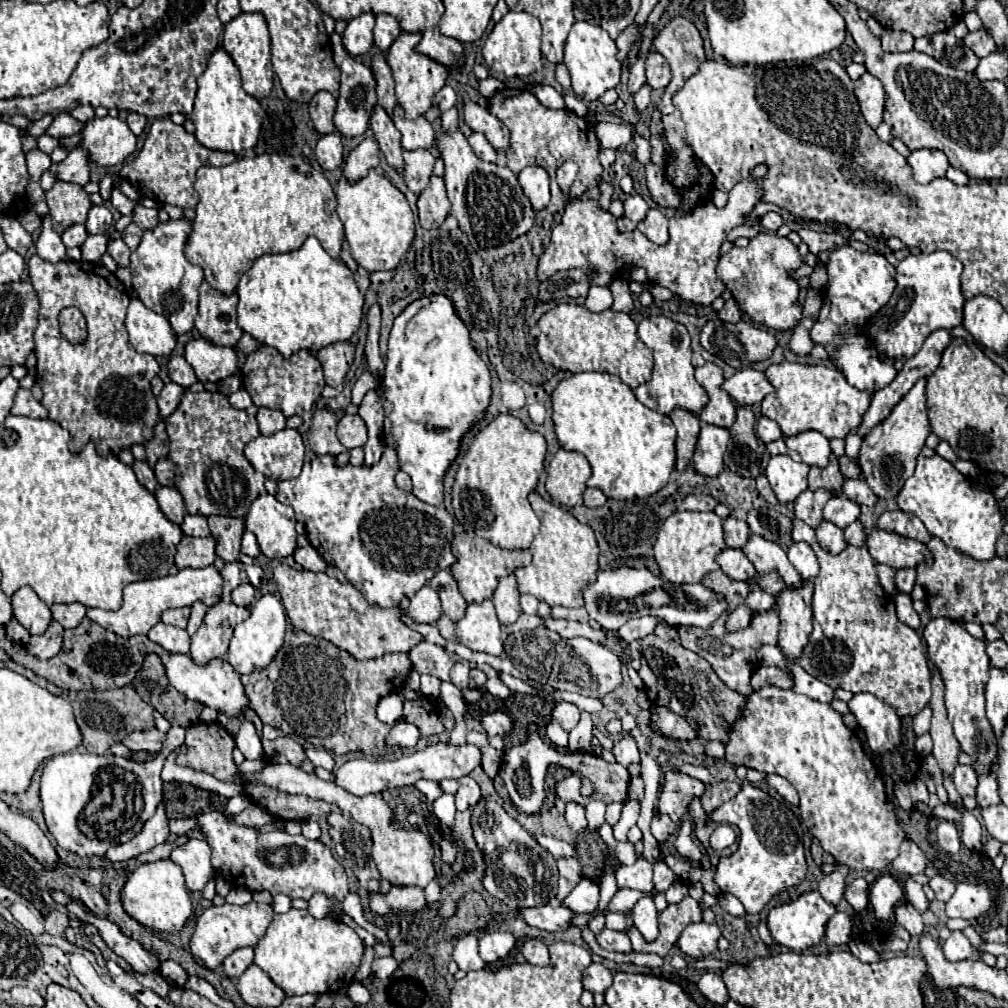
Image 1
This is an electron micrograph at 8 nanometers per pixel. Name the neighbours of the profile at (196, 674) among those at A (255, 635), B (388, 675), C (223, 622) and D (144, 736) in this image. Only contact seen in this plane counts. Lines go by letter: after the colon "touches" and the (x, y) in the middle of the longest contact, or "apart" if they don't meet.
A: touches (233, 667)
B: touches (244, 690)
C: touches (205, 663)
D: apart

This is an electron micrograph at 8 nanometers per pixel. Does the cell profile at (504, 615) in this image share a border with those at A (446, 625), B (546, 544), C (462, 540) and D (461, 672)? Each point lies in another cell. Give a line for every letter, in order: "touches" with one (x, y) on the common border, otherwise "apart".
A: apart
B: touches (516, 583)
C: touches (497, 583)
D: apart

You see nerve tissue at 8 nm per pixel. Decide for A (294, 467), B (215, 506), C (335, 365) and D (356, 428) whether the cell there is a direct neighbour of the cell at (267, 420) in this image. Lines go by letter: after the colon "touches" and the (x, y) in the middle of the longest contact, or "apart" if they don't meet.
A: touches (274, 432)
B: touches (257, 425)
C: apart
D: apart

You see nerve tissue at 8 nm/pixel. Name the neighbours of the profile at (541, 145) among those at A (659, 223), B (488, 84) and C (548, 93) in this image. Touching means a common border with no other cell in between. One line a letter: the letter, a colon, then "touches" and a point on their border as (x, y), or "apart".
A: apart
B: touches (496, 92)
C: touches (543, 104)

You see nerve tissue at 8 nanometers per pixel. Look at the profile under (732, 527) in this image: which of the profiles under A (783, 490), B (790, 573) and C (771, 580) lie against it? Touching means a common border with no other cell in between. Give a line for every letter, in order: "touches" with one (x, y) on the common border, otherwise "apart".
A: apart
B: touches (747, 540)
C: apart

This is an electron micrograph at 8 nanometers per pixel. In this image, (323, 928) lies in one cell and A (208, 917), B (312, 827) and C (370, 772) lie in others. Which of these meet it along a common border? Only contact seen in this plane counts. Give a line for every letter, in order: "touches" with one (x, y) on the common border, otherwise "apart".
A: touches (265, 931)
B: apart
C: apart

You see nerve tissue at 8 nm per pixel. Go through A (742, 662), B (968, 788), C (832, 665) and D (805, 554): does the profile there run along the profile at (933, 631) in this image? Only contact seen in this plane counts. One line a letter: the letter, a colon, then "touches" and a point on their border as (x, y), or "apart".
A: apart
B: touches (974, 770)
C: touches (925, 648)
D: apart

